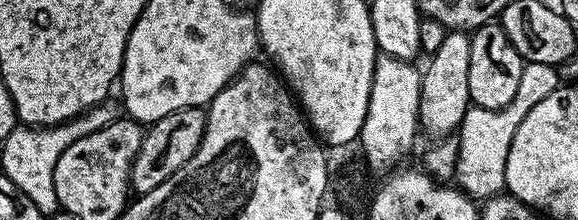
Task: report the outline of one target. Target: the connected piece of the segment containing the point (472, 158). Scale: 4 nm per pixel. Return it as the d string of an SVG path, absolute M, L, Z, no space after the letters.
M525 62L519 86L507 107L488 109L469 106L458 128L459 153L454 181L471 200L487 201L505 190L508 152L516 129L541 99L547 98L559 88L562 79L558 73L559 70L550 64Z

